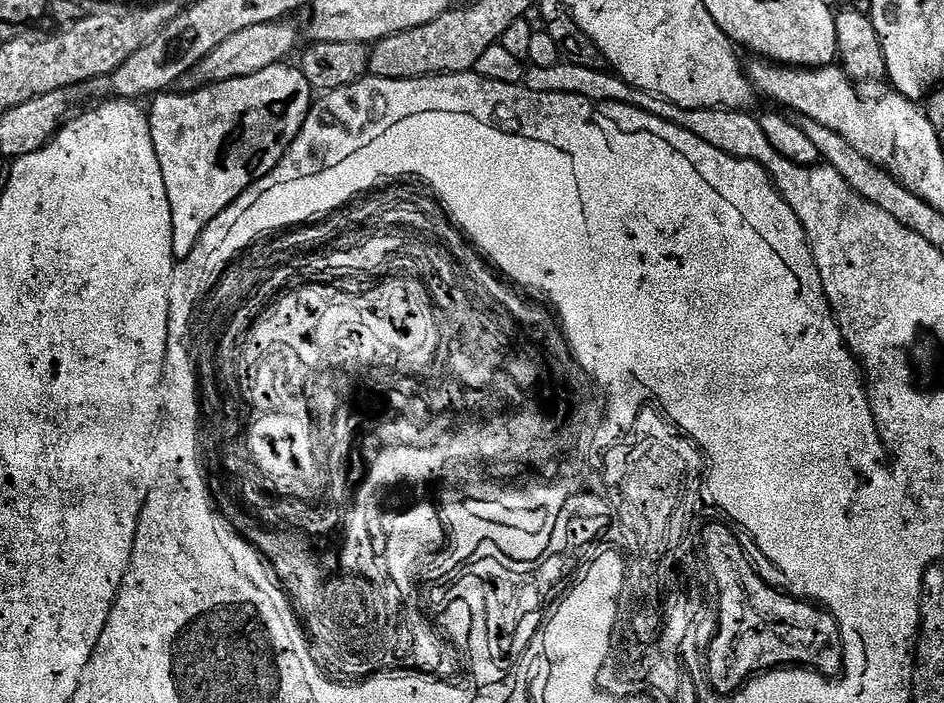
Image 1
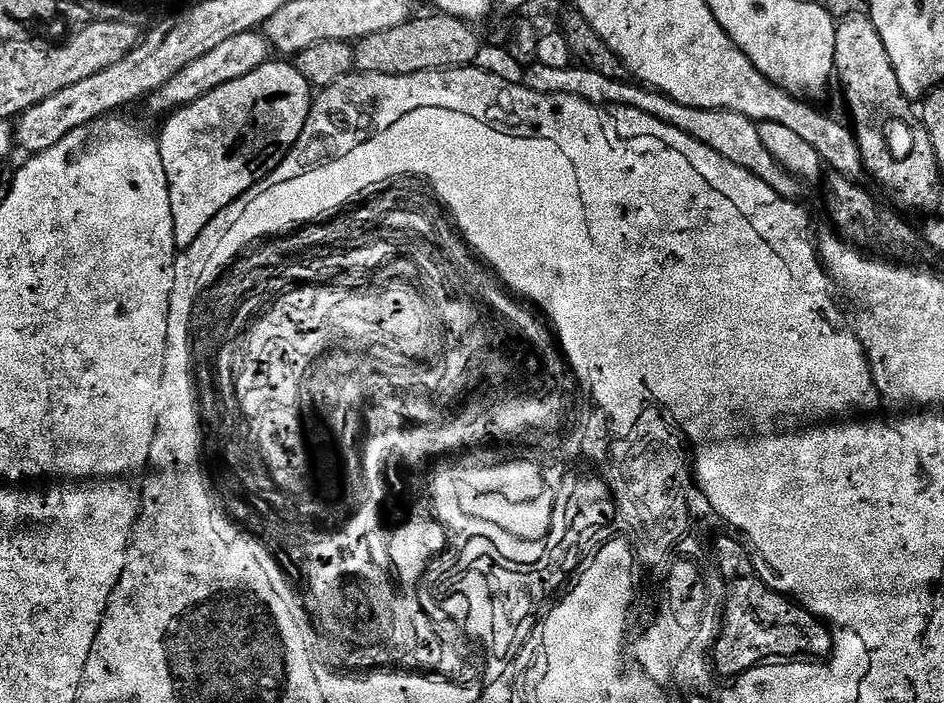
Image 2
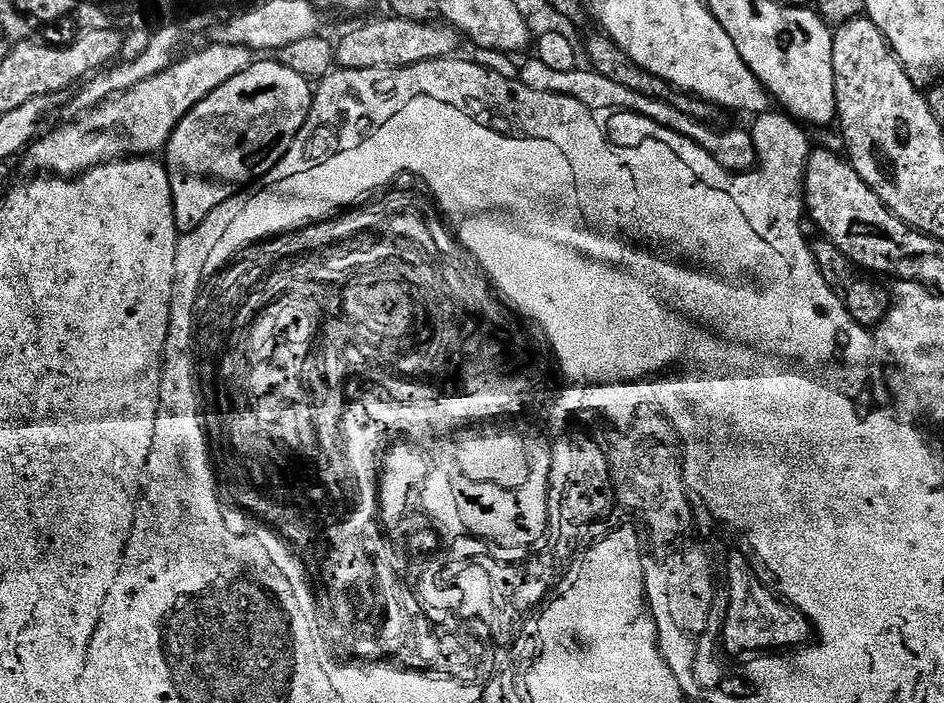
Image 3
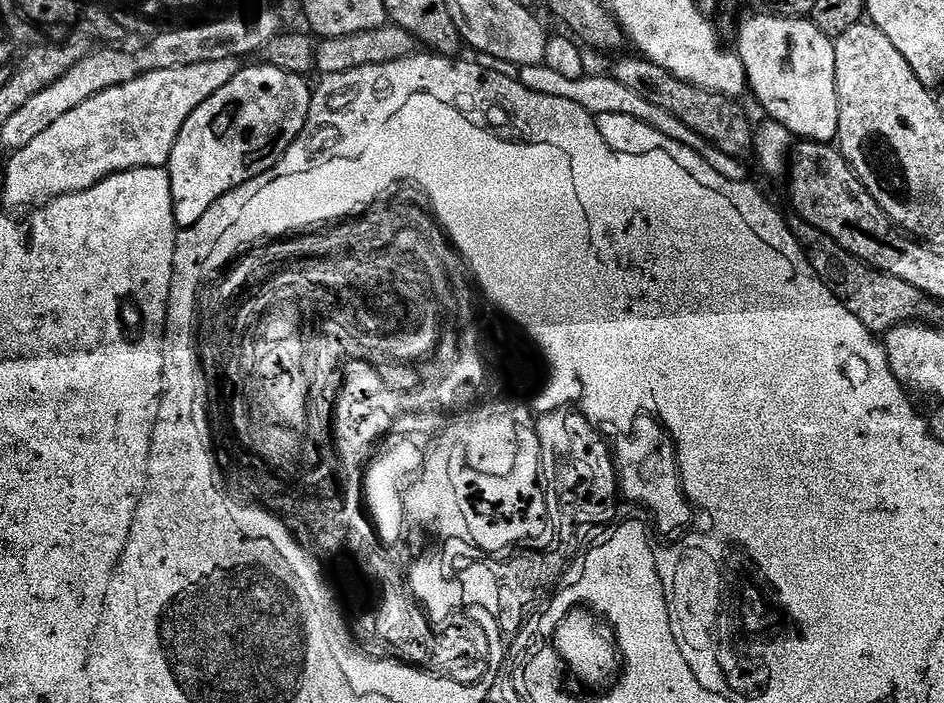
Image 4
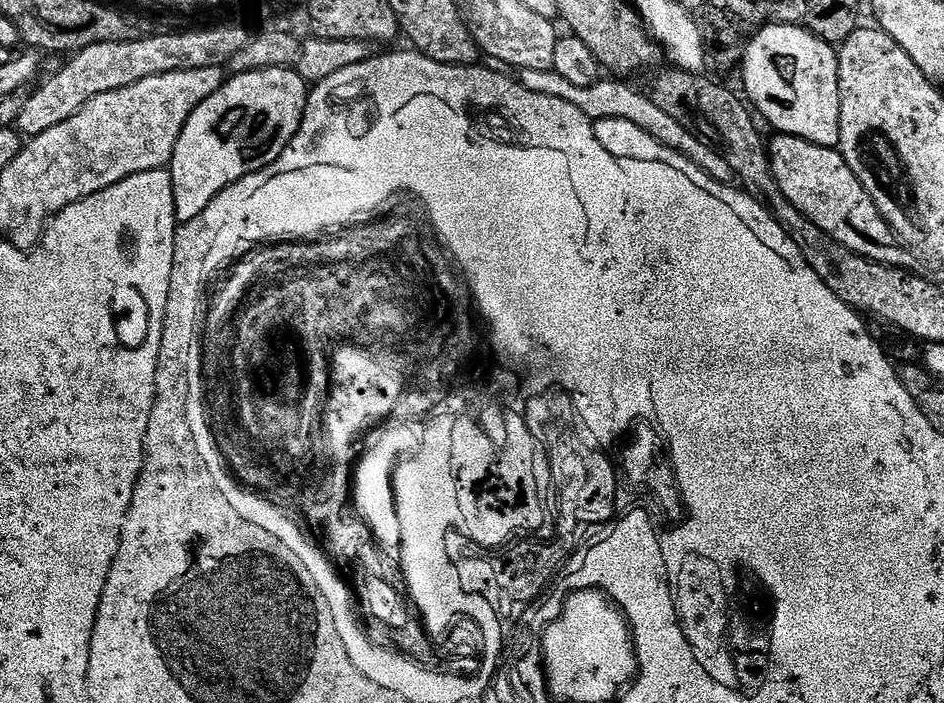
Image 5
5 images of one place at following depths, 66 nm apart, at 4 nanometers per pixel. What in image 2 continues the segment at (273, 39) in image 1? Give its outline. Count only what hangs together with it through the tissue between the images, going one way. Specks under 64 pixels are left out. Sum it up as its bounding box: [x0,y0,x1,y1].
[146,30,270,114]

